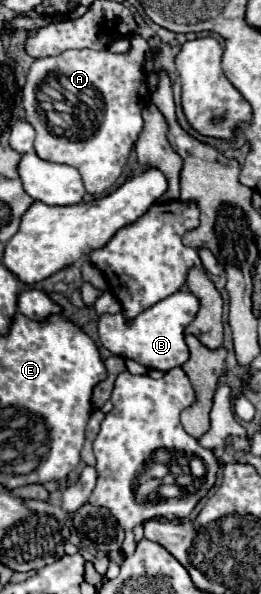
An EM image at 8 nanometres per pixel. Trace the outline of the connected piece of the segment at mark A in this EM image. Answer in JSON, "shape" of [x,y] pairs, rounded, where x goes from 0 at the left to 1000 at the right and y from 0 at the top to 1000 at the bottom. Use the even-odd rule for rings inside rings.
{"shape":[[[521,57],[506,61],[506,84],[483,91],[352,88],[337,81],[253,84],[230,94],[199,94],[184,101],[130,101],[107,121],[107,135],[92,145],[92,182],[100,182],[100,202],[115,202],[123,212],[138,215],[138,236],[130,236],[138,259],[169,269],[284,279],[322,303],[330,323],[345,327],[383,327],[452,303],[490,269],[490,259],[536,219],[548,217],[544,158],[567,158],[559,121],[544,114],[559,84],[567,84],[559,67],[536,57]],[[169,172],[199,175],[207,199],[230,199],[230,205],[184,202],[176,185],[153,185],[153,175]],[[199,219],[245,219],[245,226],[222,229]]]}

